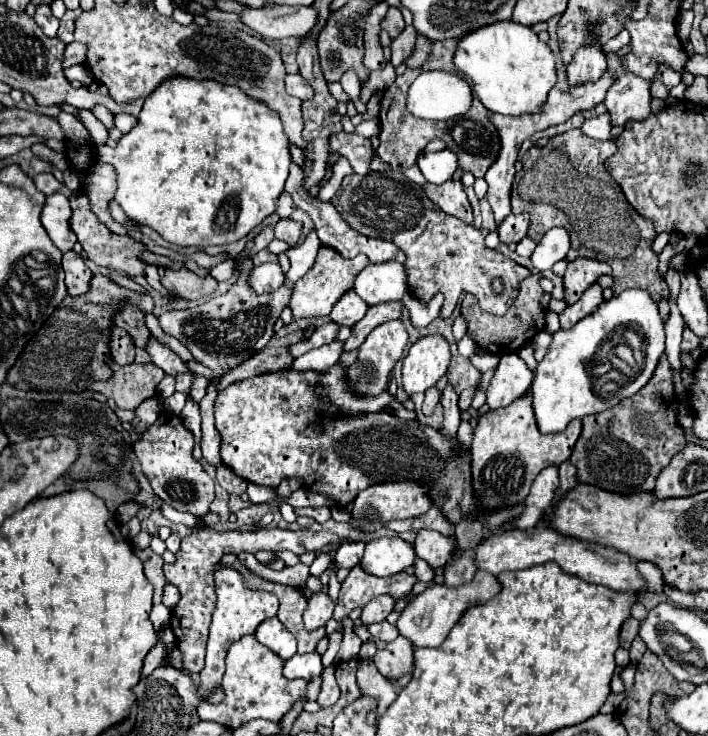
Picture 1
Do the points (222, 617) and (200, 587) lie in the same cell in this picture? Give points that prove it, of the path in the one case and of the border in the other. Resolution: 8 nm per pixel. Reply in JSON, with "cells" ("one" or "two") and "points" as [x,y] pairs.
{"cells":"two","points":[[200,674],[204,668],[206,639],[209,635],[214,603],[216,603],[214,571]]}

